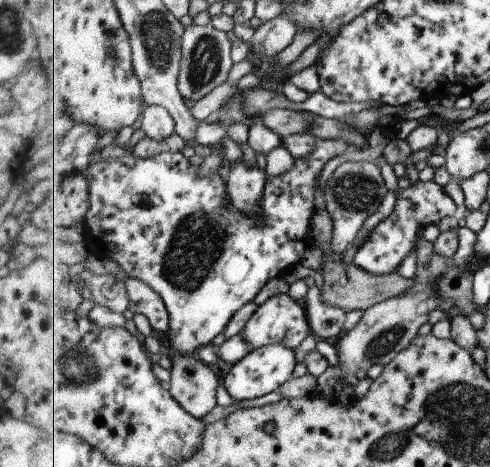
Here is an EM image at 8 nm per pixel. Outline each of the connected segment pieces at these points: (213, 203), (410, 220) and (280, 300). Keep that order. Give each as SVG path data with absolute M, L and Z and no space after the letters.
M339 138L339 140L319 140L316 139L314 149L312 152L303 158L295 159L295 166L291 172L283 174L283 176L268 177L264 193L263 200L261 200L261 208L259 208L259 214L261 218L251 218L247 214L237 210L233 204L229 206L229 192L227 192L227 184L223 180L223 176L219 172L215 171L214 174L209 176L199 176L201 168L193 166L189 157L183 156L181 151L176 152L162 152L149 158L135 158L131 152L117 158L101 159L96 163L92 163L87 168L86 178L90 182L90 207L87 214L87 227L86 227L86 240L81 248L84 254L94 254L97 257L101 257L103 260L112 259L115 261L128 276L136 279L141 279L146 282L163 297L167 308L169 309L169 342L170 347L165 351L170 358L177 356L177 354L183 354L183 356L194 355L199 348L211 344L212 340L215 340L215 336L223 333L231 319L238 314L239 310L243 308L247 302L255 300L255 296L259 294L259 290L273 278L281 277L283 272L297 264L301 264L301 258L307 250L307 246L310 246L312 242L310 237L311 232L311 220L315 216L315 190L317 190L317 180L319 180L319 174L323 172L323 168L329 164L329 160L337 158L339 154L345 154L349 148L349 144Z
M417 181L405 189L397 190L397 201L393 212L374 227L370 235L365 239L354 256L353 262L371 272L383 276L398 272L401 262L413 252L418 250L421 237L419 232L427 225L438 226L443 218L451 218L460 215L460 208L453 202L453 198L448 196L444 186L431 181Z
M281 293L271 296L258 307L257 312L253 314L245 326L243 338L253 348L253 351L257 348L281 343L296 350L309 334L313 333L306 309L301 308L288 293Z

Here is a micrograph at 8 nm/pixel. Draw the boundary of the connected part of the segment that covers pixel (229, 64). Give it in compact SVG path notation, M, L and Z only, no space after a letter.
M197 23L189 25L183 33L183 58L181 58L181 74L179 75L179 92L186 100L195 103L213 92L229 78L229 72L236 62L231 58L231 40L226 32L217 30L213 23L201 26Z

